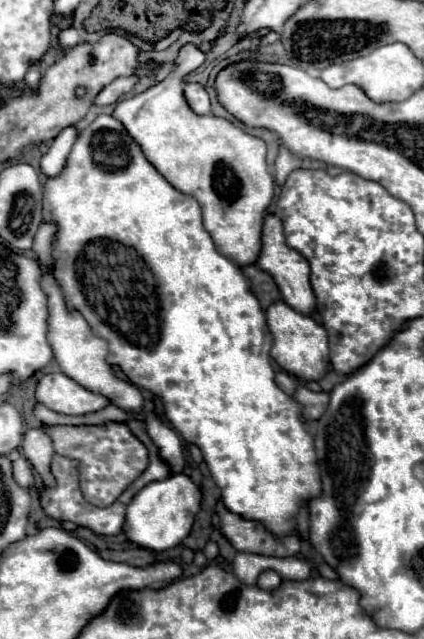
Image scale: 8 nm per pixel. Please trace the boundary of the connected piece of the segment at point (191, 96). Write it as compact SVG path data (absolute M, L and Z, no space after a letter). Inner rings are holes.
M185 84L185 98L195 114L203 116L211 112L211 100L203 84Z

